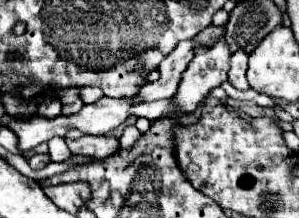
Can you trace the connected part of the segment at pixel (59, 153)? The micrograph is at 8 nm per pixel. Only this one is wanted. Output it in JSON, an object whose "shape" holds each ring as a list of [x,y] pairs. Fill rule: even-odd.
{"shape":[[[55,136],[48,142],[48,146],[50,146],[50,156],[54,162],[64,162],[70,158],[70,150],[63,137]]]}

